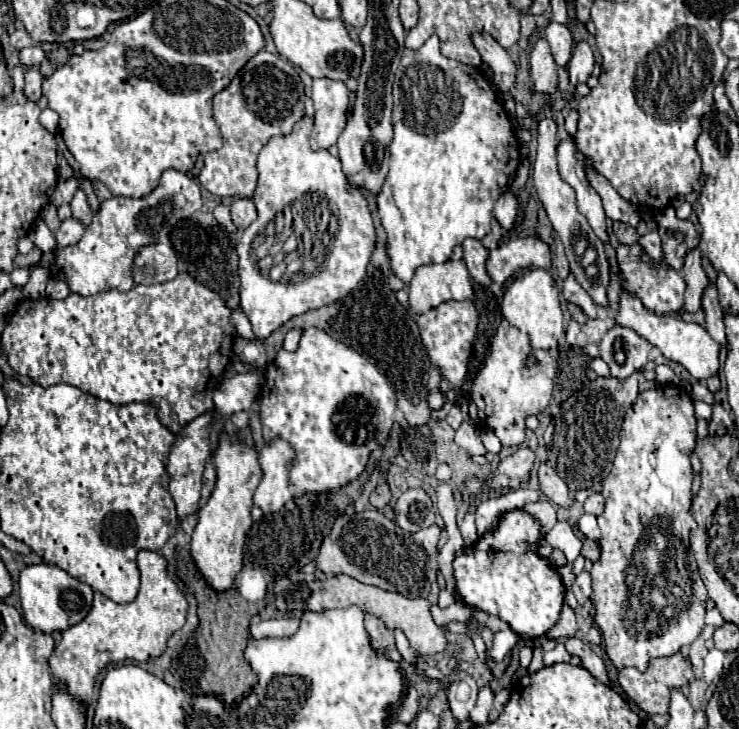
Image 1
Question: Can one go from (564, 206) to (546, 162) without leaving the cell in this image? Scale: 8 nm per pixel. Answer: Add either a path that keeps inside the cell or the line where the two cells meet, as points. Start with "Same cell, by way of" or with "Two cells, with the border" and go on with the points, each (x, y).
Same cell, by way of (558, 198)

